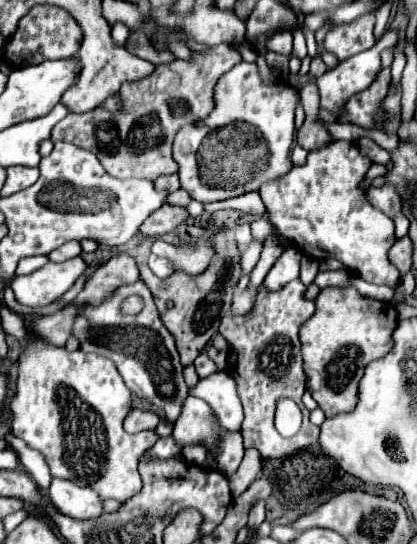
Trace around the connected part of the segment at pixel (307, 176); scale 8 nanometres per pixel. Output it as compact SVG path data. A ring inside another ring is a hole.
M332 141L310 151L304 167L294 167L286 177L264 183L260 197L270 223L304 255L342 261L360 279L394 287L400 283L398 269L388 261L388 249L396 241L394 223L382 211L374 209L366 199L366 191L358 187L370 165L372 161L360 153L358 145Z

